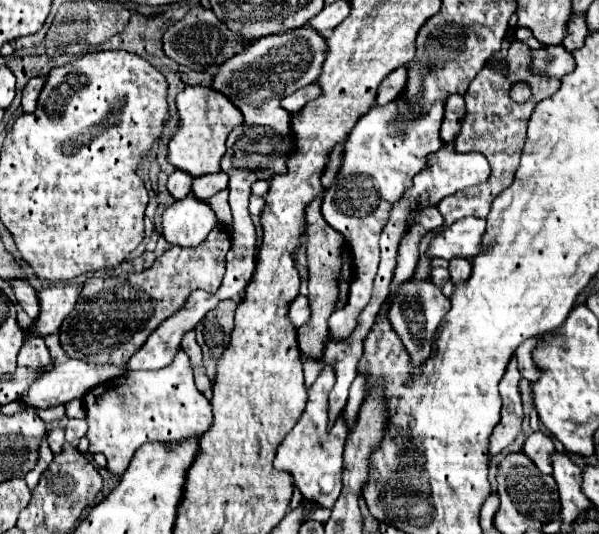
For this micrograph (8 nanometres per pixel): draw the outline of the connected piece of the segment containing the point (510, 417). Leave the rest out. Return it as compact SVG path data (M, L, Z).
M513 357L503 381L499 383L499 393L503 397L503 411L501 411L499 425L495 427L495 433L491 435L491 455L497 455L499 451L503 451L521 433L523 403L521 403L519 381L521 381L521 373L519 373L517 361Z

